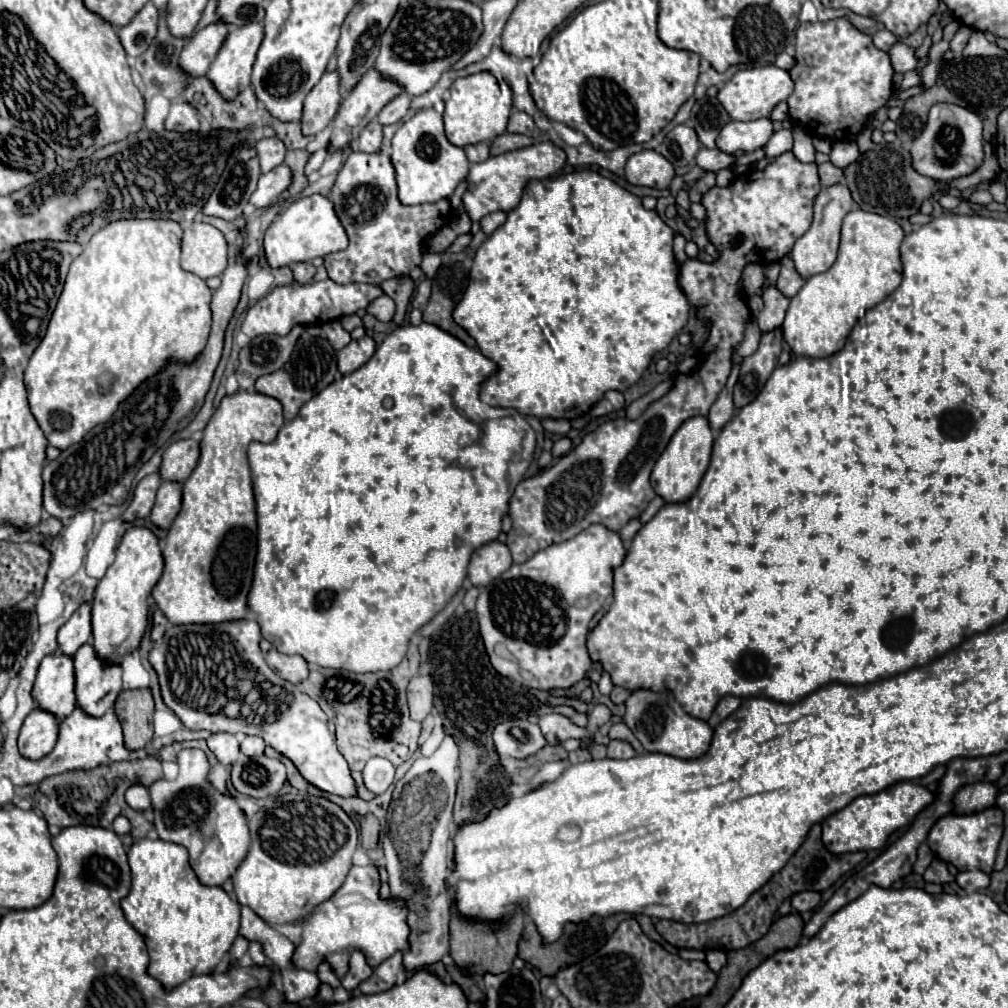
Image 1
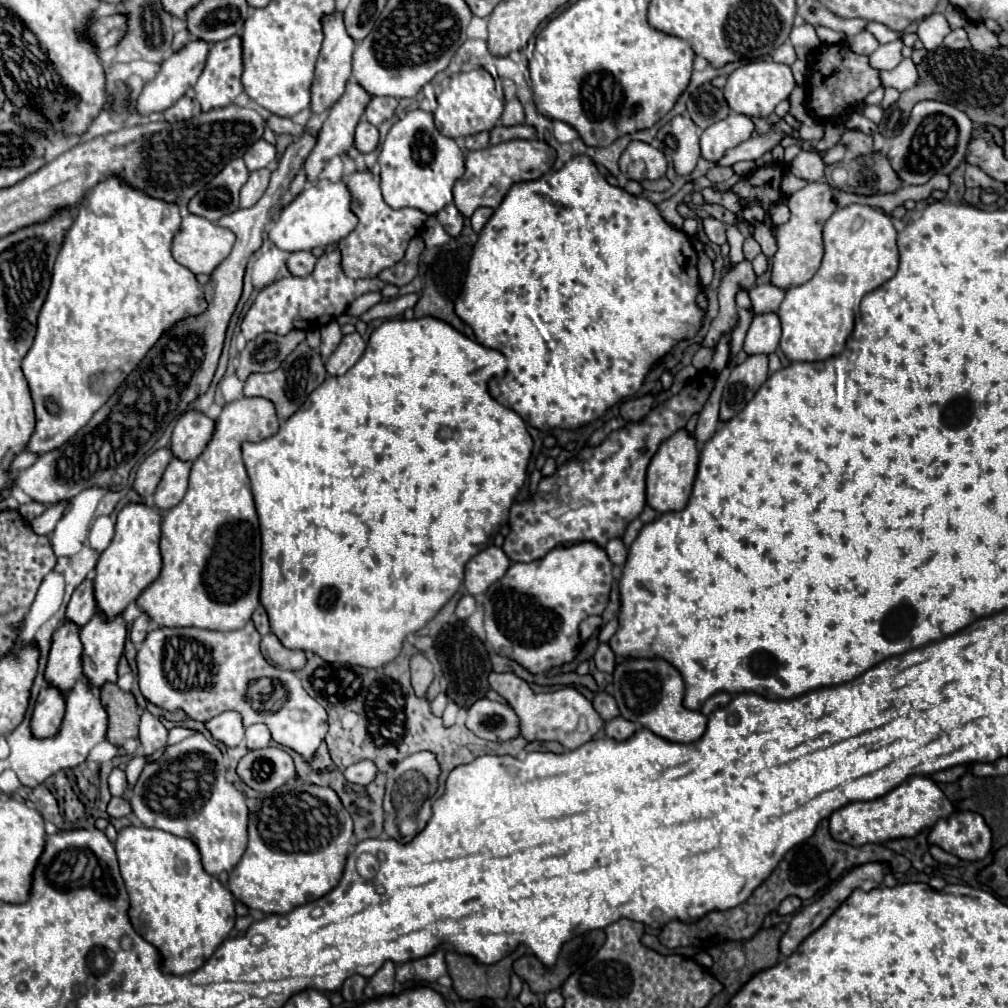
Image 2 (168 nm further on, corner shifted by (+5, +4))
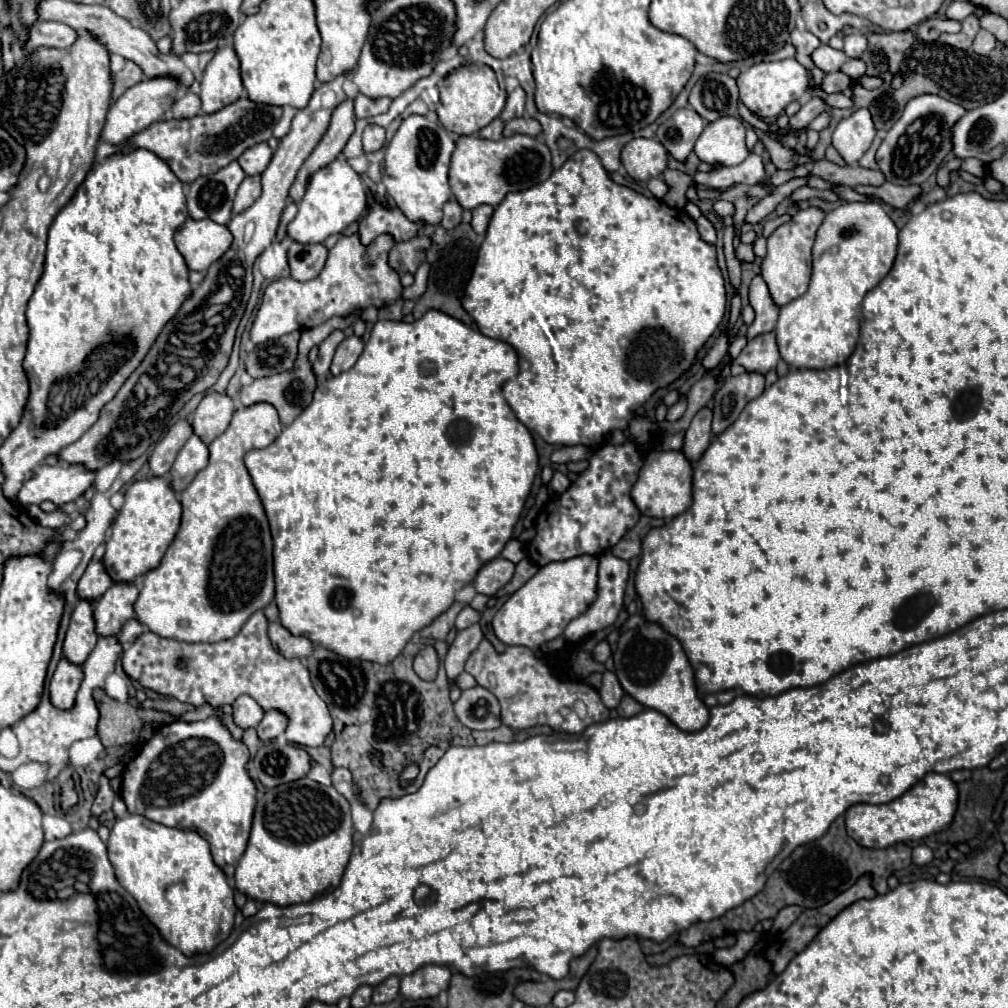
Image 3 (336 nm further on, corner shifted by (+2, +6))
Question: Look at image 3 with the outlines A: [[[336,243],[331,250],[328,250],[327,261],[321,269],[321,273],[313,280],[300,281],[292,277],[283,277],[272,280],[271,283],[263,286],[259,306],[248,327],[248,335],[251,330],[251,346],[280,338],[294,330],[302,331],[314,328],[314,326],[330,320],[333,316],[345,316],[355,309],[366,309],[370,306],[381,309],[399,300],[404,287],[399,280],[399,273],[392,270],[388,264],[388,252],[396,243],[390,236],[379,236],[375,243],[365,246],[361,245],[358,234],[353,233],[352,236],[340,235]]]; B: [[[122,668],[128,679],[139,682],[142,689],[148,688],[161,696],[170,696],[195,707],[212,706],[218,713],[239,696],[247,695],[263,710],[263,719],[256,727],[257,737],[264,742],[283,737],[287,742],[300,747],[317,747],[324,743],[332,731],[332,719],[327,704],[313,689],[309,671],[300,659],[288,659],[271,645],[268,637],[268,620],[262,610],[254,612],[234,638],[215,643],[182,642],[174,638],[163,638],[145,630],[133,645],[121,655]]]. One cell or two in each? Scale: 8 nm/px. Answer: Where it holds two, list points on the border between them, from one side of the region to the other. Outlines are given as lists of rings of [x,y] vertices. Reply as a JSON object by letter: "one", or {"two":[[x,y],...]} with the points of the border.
{"A":"one","B":{"two":[[264,713],[276,710],[284,715],[287,723],[282,736]]}}

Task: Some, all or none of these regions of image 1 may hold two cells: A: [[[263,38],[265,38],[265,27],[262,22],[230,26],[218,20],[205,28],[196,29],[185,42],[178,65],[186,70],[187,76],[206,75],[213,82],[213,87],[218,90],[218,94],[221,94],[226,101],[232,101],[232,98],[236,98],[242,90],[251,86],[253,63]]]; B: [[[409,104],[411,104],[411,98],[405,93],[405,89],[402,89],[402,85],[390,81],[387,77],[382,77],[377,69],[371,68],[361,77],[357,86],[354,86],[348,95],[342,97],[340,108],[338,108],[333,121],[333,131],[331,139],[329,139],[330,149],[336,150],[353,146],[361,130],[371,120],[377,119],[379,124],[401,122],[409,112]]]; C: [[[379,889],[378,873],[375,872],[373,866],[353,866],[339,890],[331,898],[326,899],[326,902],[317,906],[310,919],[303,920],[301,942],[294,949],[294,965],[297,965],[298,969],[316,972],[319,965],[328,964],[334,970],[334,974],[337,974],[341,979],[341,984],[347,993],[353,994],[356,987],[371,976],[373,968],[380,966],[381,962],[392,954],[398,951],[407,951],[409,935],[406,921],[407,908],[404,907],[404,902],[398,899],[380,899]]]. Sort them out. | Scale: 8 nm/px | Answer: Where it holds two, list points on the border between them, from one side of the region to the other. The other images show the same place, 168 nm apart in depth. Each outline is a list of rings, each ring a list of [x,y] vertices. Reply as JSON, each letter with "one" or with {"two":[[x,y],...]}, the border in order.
{"A":{"two":[[231,26],[218,50],[206,74]]},"B":{"two":[[404,93],[394,97],[375,116],[376,118]]},"C":{"two":[[372,968],[361,952],[356,949],[348,958],[347,969],[341,979]]}}

